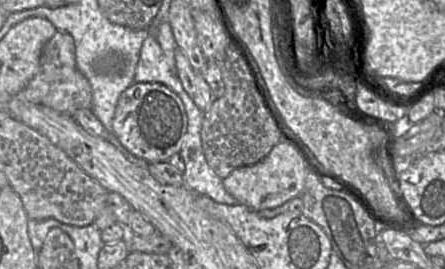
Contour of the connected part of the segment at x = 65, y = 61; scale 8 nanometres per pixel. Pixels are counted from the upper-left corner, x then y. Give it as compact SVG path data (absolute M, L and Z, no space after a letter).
M57 32L46 43L37 73L16 97L22 102L44 105L70 116L81 109L92 109L91 86L76 65L75 43L70 34Z

